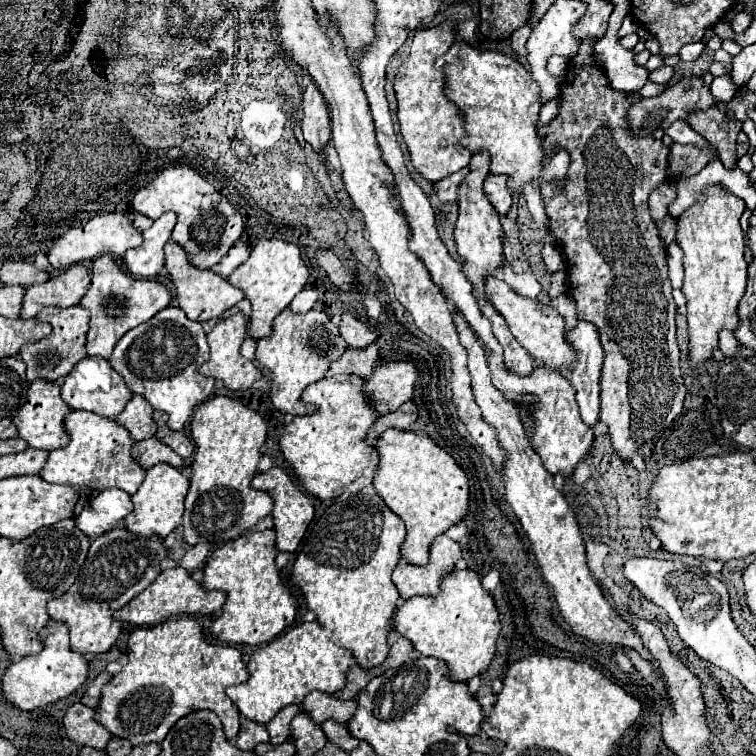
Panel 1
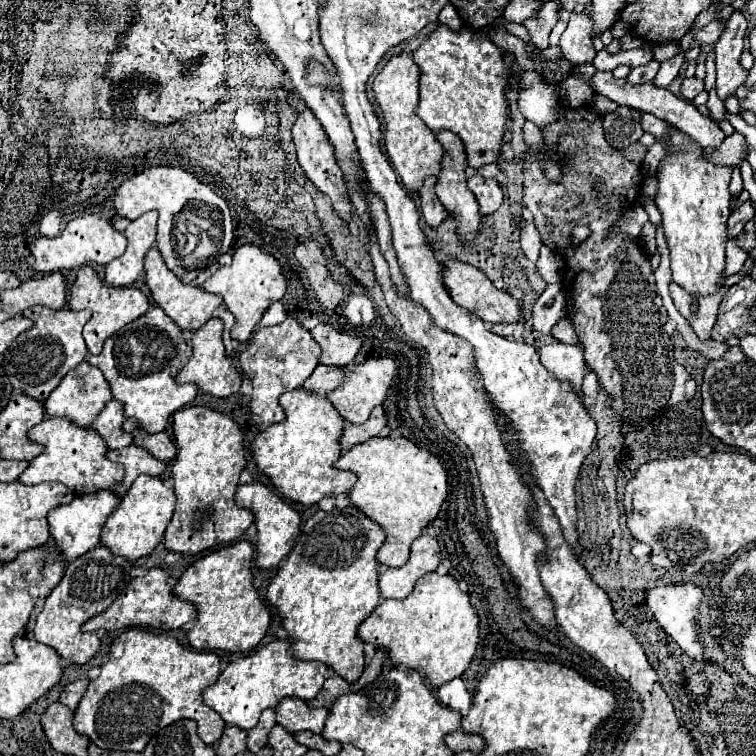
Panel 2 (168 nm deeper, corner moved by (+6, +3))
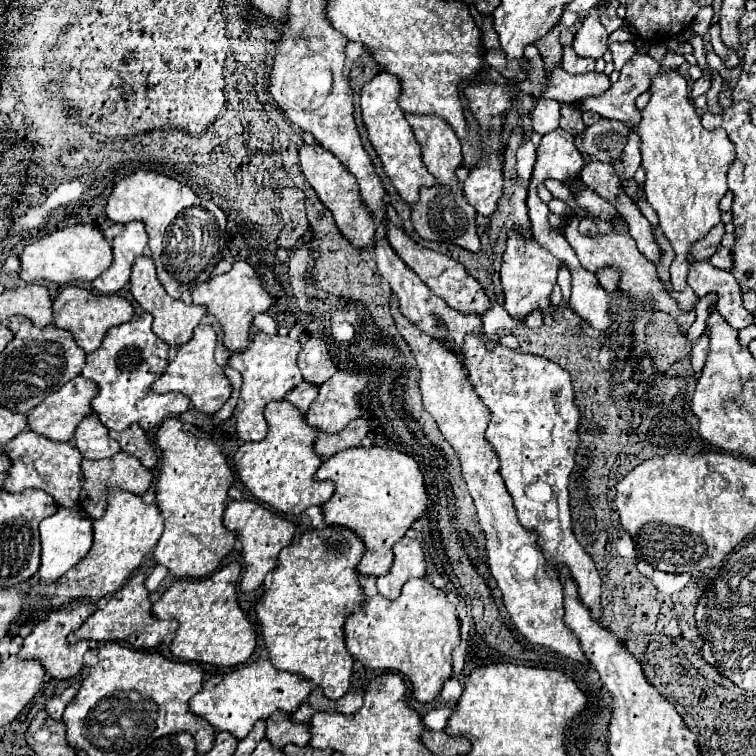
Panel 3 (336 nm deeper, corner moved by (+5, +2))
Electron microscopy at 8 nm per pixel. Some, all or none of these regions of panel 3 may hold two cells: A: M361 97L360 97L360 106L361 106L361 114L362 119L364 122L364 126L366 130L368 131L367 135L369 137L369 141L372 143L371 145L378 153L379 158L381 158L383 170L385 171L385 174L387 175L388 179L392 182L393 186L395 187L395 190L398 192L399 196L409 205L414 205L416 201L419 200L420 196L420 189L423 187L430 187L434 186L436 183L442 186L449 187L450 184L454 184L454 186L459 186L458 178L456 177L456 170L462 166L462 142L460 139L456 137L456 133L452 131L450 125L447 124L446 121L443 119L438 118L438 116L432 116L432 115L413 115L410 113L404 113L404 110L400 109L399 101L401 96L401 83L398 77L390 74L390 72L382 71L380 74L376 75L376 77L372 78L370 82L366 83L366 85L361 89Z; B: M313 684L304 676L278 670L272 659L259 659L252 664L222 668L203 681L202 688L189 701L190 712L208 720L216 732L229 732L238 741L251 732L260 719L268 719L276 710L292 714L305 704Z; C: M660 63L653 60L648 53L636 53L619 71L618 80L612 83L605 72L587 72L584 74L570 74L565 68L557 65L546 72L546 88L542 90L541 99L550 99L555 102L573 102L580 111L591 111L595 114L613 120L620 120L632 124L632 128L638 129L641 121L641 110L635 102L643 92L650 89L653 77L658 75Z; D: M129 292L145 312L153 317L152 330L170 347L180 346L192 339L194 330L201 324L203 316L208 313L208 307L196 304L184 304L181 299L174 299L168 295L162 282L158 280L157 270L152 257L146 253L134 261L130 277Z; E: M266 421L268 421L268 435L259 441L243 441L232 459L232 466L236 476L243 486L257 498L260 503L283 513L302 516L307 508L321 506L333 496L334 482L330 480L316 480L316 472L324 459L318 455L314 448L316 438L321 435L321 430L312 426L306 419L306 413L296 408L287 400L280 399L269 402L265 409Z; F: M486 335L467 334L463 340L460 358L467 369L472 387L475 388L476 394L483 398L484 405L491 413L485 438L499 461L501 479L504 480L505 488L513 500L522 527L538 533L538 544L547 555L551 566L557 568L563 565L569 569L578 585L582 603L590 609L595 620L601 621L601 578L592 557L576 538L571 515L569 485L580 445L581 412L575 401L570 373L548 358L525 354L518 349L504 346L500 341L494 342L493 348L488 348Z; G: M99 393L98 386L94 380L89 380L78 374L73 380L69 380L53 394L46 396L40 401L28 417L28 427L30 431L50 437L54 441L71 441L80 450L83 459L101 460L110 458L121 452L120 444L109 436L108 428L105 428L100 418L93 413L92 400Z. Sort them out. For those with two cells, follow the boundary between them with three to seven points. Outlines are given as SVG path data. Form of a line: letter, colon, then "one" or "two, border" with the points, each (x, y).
A: two, border (406, 113), (405, 118), (421, 148), (421, 160), (427, 171), (437, 182)
B: one
C: two, border (612, 83), (602, 94), (588, 96), (575, 103)
D: one
E: one
F: one
G: two, border (92, 413), (75, 428), (71, 440)

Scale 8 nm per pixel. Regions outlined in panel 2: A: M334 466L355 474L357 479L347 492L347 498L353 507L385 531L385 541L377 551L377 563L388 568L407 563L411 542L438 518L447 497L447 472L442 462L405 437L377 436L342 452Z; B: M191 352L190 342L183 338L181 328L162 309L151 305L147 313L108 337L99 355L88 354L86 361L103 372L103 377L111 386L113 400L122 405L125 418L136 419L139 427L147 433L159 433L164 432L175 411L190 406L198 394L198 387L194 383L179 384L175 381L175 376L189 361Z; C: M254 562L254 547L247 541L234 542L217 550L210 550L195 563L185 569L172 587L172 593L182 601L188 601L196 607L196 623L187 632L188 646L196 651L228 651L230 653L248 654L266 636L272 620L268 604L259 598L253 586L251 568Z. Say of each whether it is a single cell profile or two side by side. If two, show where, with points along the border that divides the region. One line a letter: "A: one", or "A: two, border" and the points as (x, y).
A: one
B: one
C: one

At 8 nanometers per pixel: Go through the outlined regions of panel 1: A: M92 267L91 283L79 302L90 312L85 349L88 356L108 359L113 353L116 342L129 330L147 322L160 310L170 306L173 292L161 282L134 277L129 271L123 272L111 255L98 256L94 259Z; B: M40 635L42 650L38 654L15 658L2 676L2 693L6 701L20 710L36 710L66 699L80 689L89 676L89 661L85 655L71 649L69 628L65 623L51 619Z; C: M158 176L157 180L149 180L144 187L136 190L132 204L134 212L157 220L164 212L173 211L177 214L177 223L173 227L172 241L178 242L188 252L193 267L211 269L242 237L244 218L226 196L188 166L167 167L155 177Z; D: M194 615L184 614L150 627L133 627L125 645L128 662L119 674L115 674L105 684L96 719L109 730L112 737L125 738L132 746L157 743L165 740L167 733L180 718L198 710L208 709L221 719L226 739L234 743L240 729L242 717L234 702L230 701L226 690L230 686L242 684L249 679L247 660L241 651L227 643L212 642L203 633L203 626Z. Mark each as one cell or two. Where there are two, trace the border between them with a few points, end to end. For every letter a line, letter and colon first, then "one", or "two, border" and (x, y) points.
A: one
B: one
C: one
D: one

